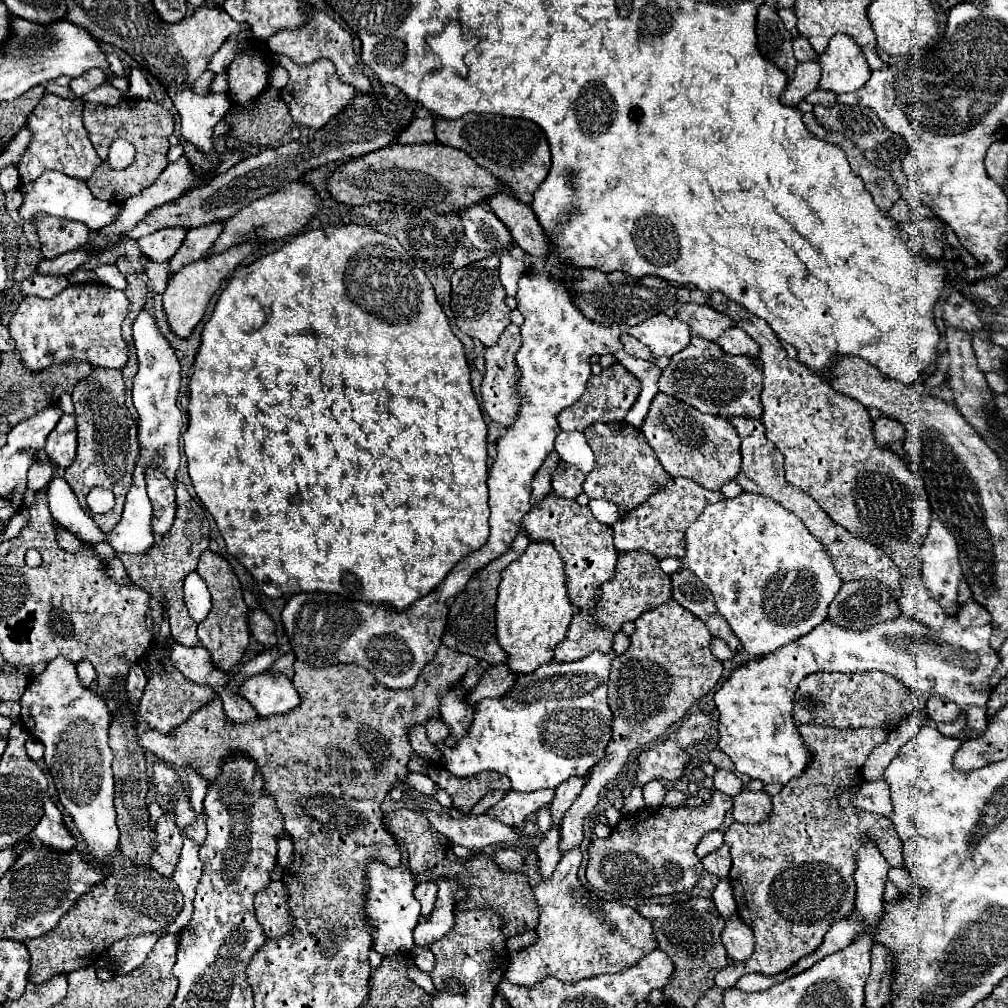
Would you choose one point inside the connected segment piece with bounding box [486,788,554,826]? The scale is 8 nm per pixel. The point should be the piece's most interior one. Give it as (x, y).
(515, 807)

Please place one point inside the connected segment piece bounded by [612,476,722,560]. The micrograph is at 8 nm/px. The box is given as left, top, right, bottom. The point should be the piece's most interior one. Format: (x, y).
(658, 526)

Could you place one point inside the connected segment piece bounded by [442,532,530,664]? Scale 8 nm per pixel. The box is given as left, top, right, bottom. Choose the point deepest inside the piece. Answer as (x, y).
(471, 628)

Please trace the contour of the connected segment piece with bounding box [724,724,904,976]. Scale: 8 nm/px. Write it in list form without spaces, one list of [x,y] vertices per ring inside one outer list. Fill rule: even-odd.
[[[802,724],[800,734],[812,752],[812,764],[804,770],[800,778],[790,780],[780,794],[774,796],[772,812],[766,822],[760,824],[730,824],[724,832],[726,844],[730,844],[732,870],[730,884],[734,890],[734,900],[740,918],[750,924],[756,936],[756,946],[750,958],[750,972],[758,974],[778,974],[788,970],[806,954],[812,954],[820,944],[830,926],[854,910],[854,854],[862,846],[862,832],[870,834],[886,862],[894,868],[904,866],[902,842],[886,816],[858,812],[852,806],[850,796],[862,786],[862,766],[874,746],[886,742],[888,730],[884,728],[856,728],[856,730],[836,730],[832,726]]]

